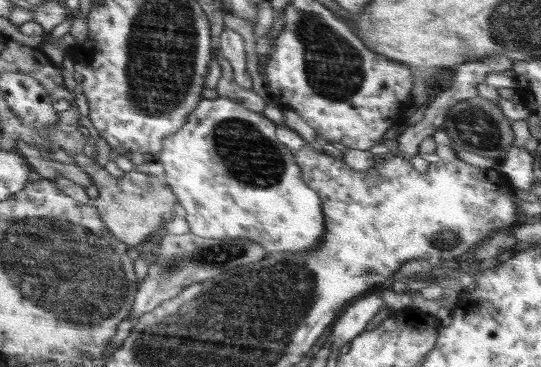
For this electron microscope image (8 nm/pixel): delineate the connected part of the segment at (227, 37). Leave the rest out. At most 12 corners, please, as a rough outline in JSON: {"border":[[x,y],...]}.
{"border":[[225,26],[220,51],[231,64],[235,82],[252,88],[246,71],[244,39]]}

